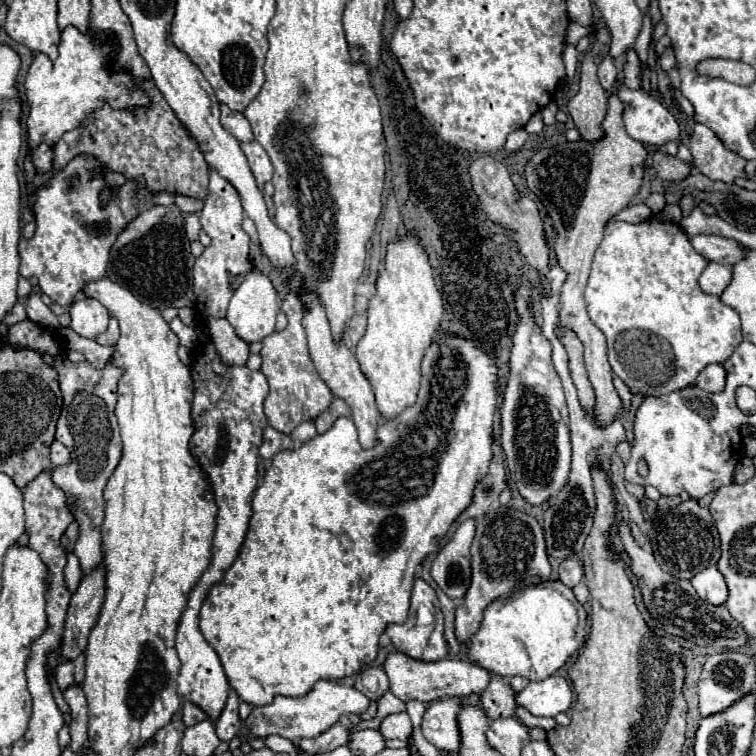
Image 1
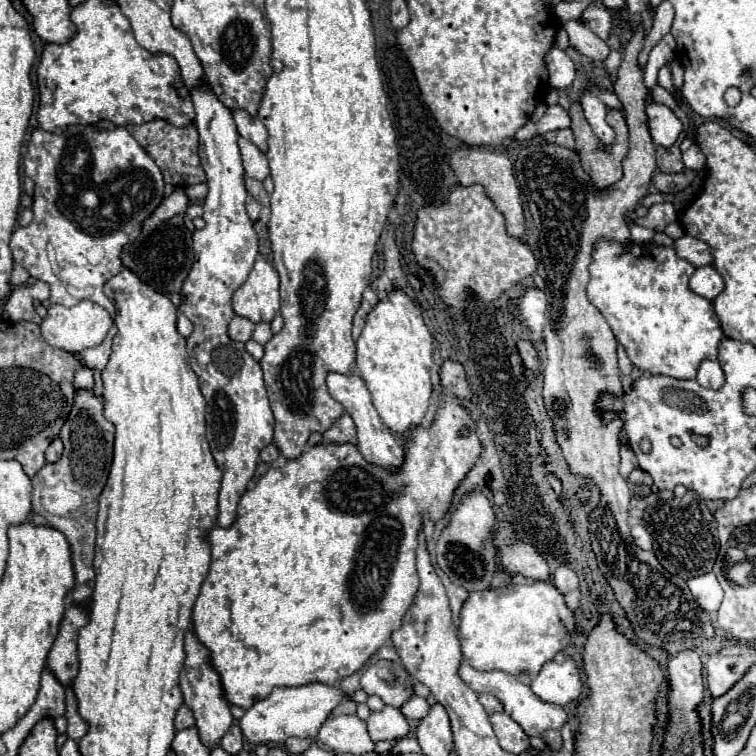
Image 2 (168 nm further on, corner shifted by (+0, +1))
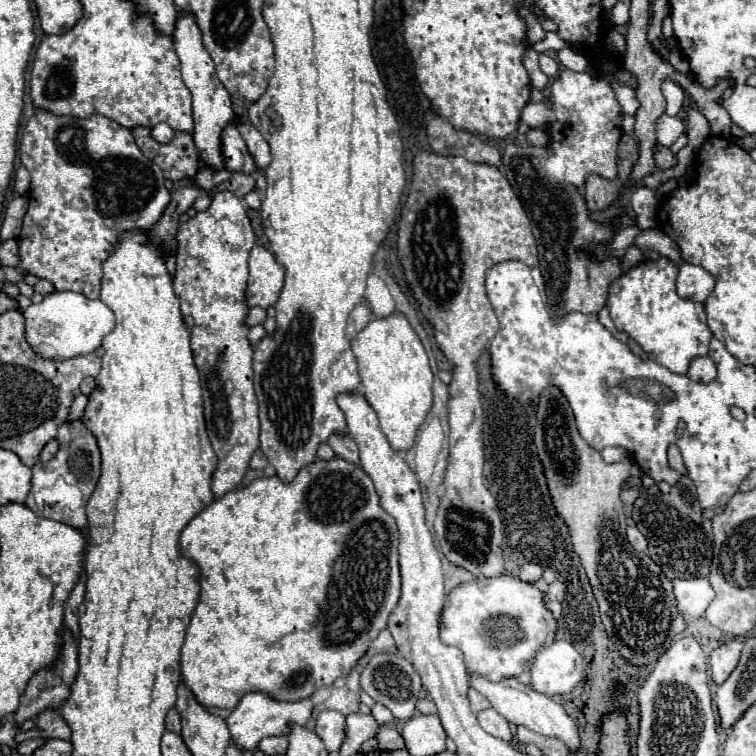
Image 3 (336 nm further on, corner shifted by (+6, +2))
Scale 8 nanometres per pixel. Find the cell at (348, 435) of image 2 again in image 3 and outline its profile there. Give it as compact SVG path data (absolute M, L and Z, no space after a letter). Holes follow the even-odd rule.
M332 434L328 444L332 446L332 450L336 452L338 458L346 460L346 462L352 462L352 464L360 464L360 458L358 458L358 446L356 442L350 438L350 436L340 436L340 434Z

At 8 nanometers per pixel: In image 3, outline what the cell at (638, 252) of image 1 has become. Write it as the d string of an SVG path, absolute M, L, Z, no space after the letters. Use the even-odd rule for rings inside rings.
M668 258L646 260L646 262L638 264L636 268L628 270L626 274L622 274L616 282L612 282L606 306L610 308L610 318L614 320L616 328L626 332L632 340L636 340L646 354L650 354L658 364L662 364L670 372L686 374L692 358L708 354L708 344L710 344L712 332L706 326L704 304L692 302L692 300L682 300L676 294L676 286L674 286L676 270L678 270L678 266L674 262L670 262Z

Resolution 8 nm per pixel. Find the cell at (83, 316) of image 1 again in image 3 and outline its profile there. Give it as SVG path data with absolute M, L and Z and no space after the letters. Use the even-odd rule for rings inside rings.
M52 292L44 296L40 304L30 304L24 310L26 318L26 340L40 354L46 346L56 350L58 360L68 360L84 354L92 354L102 338L114 328L114 312L100 300L90 300L78 292Z

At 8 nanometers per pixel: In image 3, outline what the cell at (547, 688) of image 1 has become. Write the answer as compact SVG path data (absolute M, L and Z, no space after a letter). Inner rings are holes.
M566 640L542 648L532 666L532 688L556 696L568 694L584 678L584 658Z

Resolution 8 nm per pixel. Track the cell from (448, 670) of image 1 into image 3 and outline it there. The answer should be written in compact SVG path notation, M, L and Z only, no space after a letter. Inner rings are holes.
M472 676L472 688L476 688L480 694L484 694L488 698L488 702L492 704L492 708L496 712L500 712L510 724L518 726L528 726L530 730L542 734L542 736L552 736L558 738L566 744L568 752L574 754L580 748L580 734L578 734L578 726L574 724L574 720L564 712L564 708L550 696L536 692L532 686L524 686L520 684L516 678L506 678L502 682L490 682L486 678L480 676Z

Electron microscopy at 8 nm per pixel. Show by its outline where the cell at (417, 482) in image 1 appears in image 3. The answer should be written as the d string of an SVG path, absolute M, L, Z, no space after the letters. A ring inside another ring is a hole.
M342 458L334 460L316 460L298 472L298 476L284 484L276 476L254 480L250 486L228 492L222 498L216 498L206 506L180 534L180 552L184 558L192 560L198 570L200 584L200 604L192 612L192 622L186 630L186 642L182 646L182 682L192 690L200 706L218 706L218 708L236 708L240 698L248 692L262 692L280 702L294 702L310 698L318 688L332 686L336 678L346 676L352 666L364 656L370 642L386 628L388 616L394 610L400 598L400 568L398 568L398 530L392 516L386 514L378 504L378 494L372 486L372 480L360 466L354 466Z

